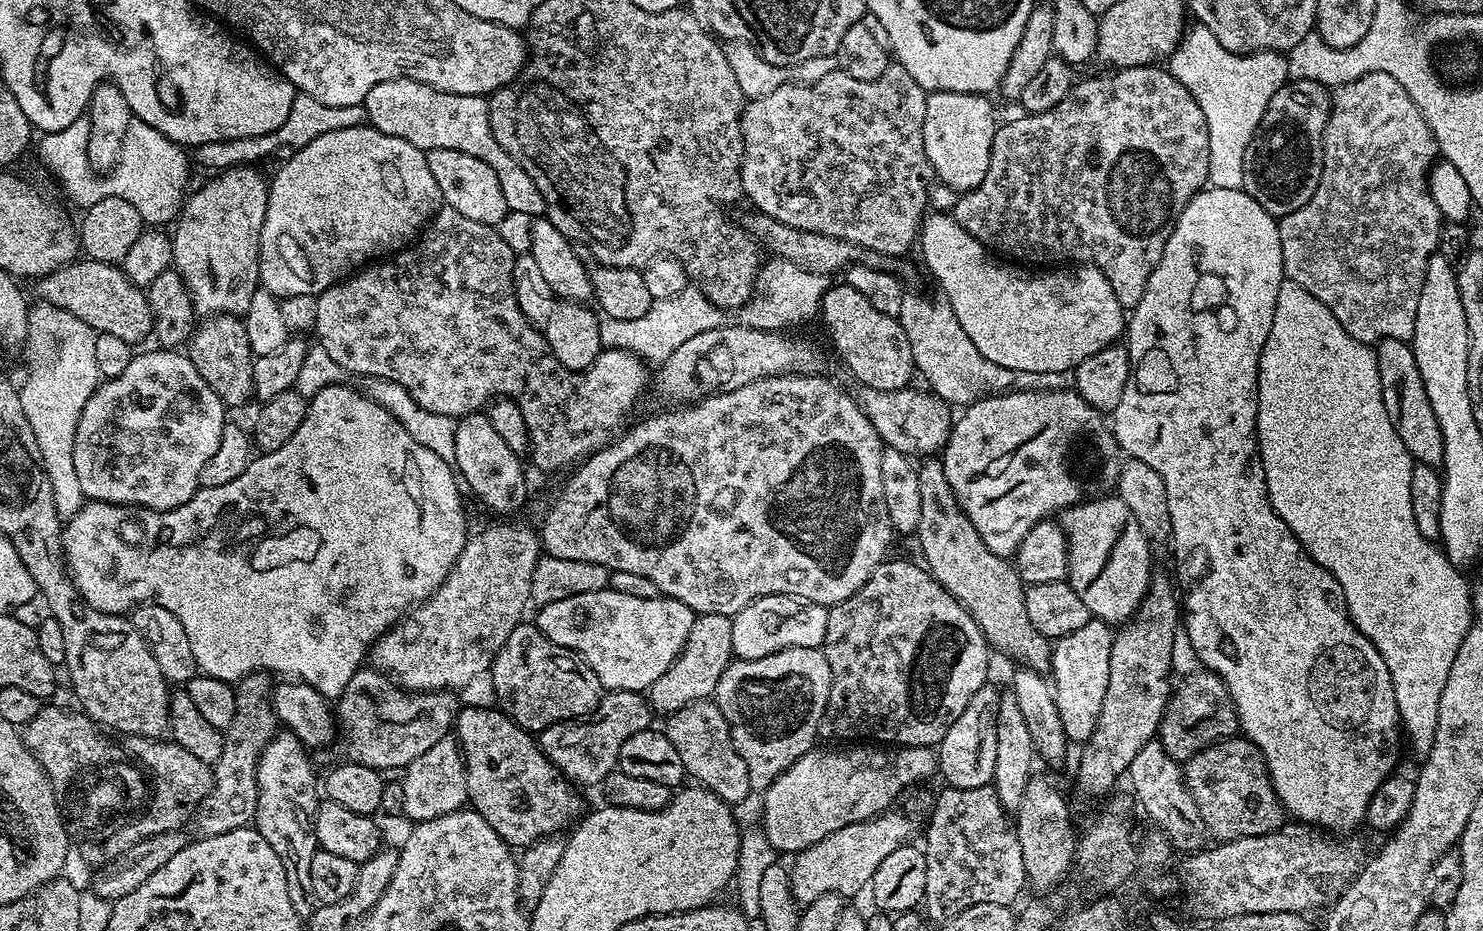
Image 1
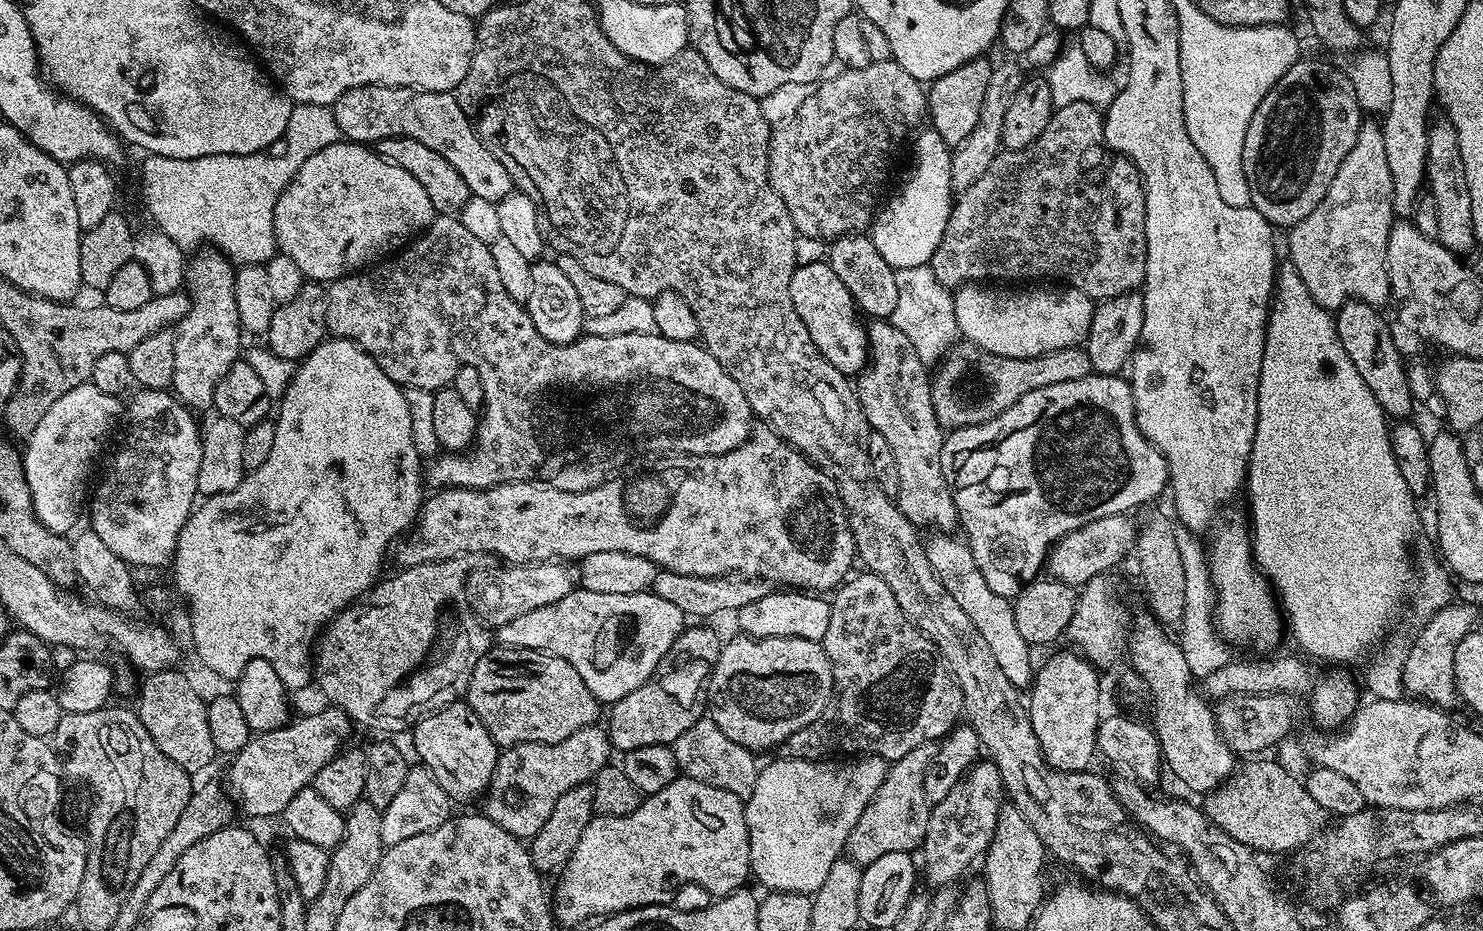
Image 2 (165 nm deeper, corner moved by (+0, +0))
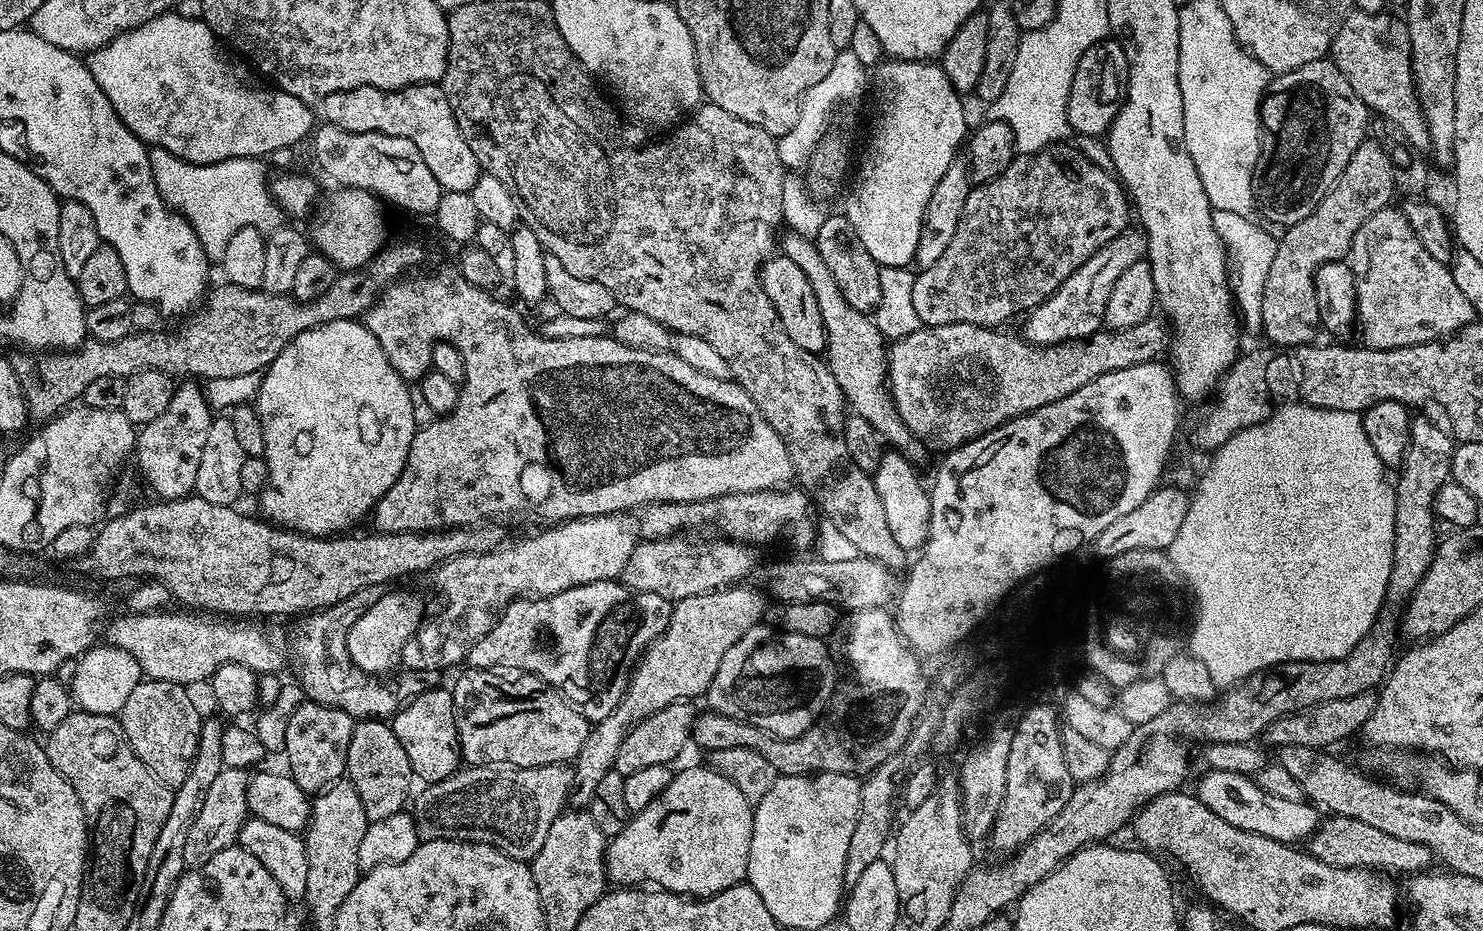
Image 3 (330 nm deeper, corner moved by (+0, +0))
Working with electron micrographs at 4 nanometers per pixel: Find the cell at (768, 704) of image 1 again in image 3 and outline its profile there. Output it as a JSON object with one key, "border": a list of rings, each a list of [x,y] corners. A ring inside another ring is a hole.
{"border":[[[764,627],[746,630],[726,650],[726,658],[722,658],[722,666],[708,687],[707,707],[789,740],[820,719],[836,689],[838,668],[832,665],[829,645],[827,648],[821,637]]]}

